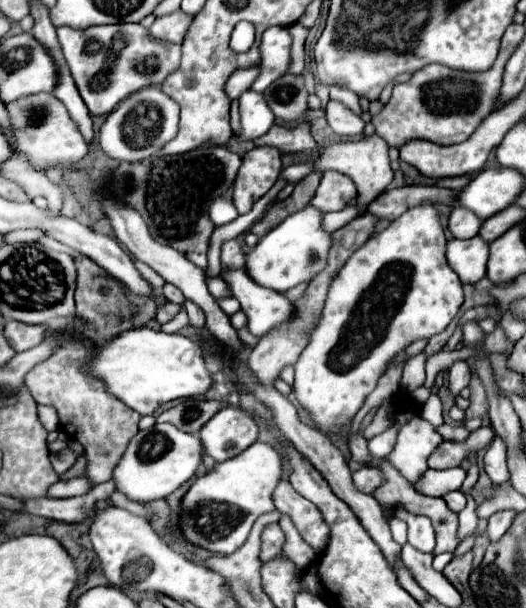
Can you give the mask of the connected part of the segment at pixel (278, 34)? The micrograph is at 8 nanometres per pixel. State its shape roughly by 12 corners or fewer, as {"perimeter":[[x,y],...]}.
{"perimeter":[[270,27],[252,89],[264,91],[290,67],[288,27]]}

